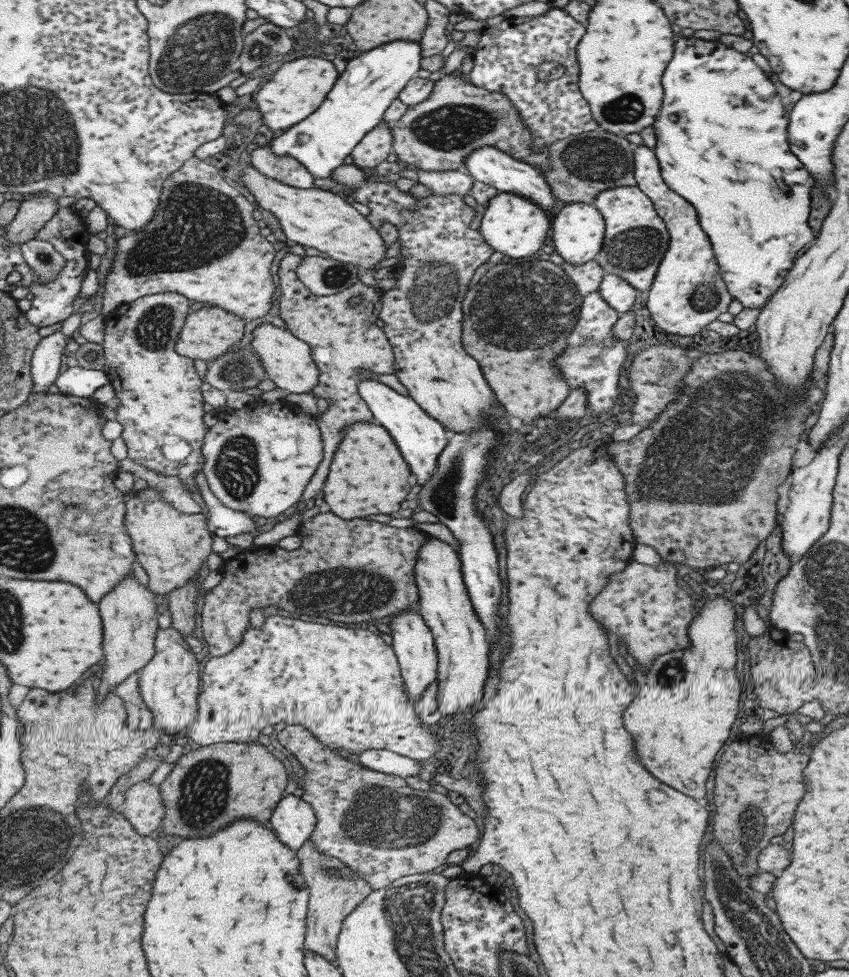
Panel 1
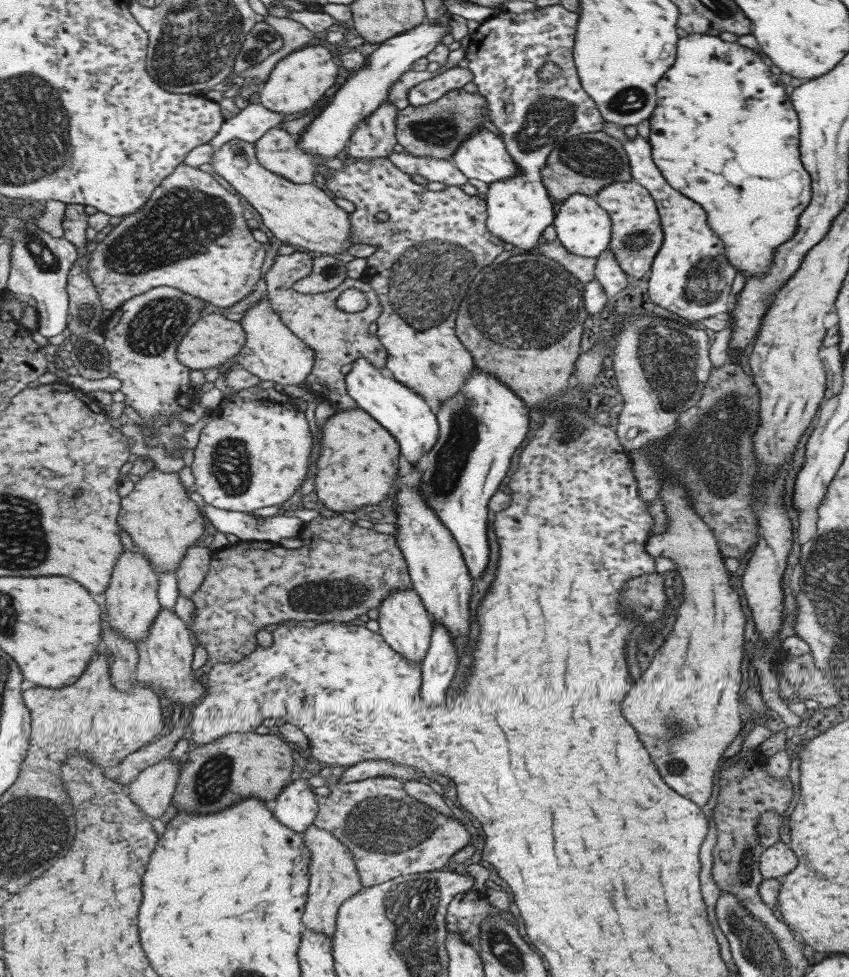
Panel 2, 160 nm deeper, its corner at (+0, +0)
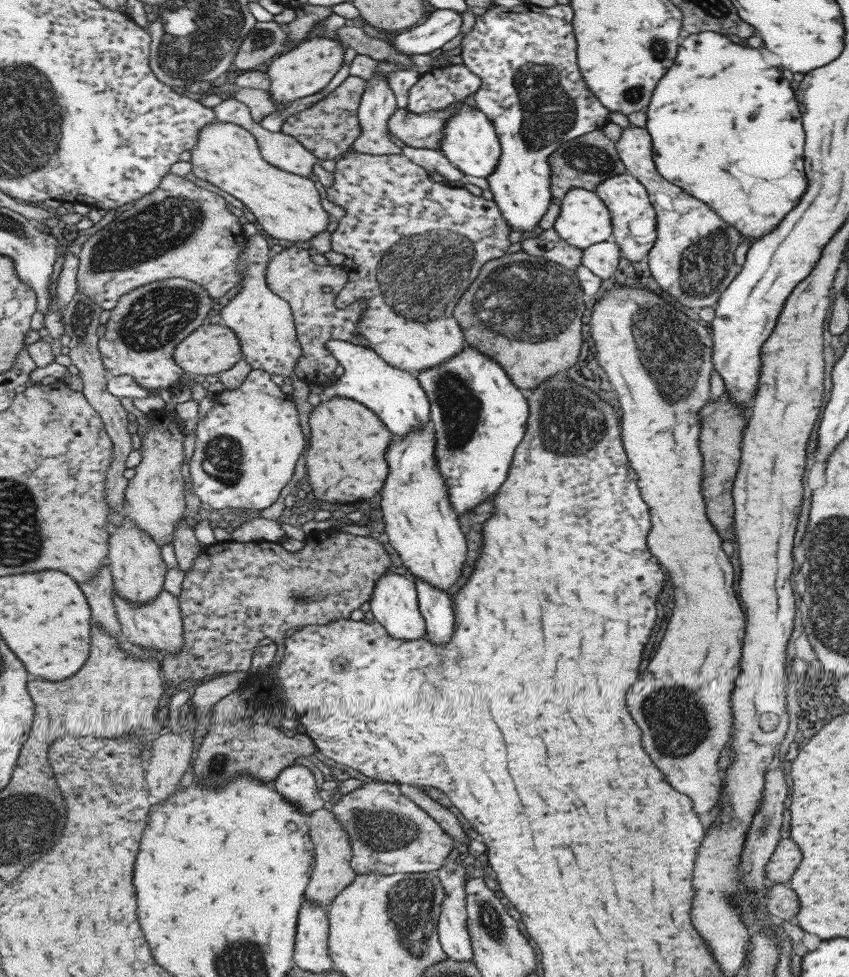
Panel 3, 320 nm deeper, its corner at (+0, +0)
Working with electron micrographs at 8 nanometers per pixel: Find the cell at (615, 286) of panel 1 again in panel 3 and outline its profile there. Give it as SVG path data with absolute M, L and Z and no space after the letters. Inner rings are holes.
M610 239L584 248L580 264L605 281L617 270L619 257L619 247Z

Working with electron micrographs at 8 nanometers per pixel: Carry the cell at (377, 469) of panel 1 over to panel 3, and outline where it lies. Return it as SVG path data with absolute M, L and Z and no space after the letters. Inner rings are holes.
M329 398L309 412L309 450L305 454L307 482L317 500L353 502L371 498L385 480L383 452L391 440L389 430L371 410L351 398Z

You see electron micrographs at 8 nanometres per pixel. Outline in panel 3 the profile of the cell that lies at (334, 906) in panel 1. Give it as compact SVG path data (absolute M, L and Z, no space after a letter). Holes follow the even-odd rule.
M321 807L314 810L309 815L310 834L314 846L314 858L312 877L309 878L309 894L305 898L320 904L320 907L327 910L327 904L336 897L347 884L353 882L356 875L351 869L350 860L352 850L350 849L350 840L342 824L330 813L329 807Z

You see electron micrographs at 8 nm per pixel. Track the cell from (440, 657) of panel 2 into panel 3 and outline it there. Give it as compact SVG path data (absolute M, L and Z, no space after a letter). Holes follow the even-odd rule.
M409 571L405 575L413 581L418 611L423 617L430 643L444 645L452 637L453 632L453 612L449 606L449 596L445 591L423 582Z

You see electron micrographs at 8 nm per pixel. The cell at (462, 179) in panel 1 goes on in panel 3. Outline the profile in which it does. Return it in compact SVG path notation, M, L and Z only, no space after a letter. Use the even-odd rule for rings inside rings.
M403 145L400 148L400 153L427 173L435 172L442 176L444 180L454 181L457 185L460 185L464 180L464 175L457 168L451 166L438 148L413 148Z

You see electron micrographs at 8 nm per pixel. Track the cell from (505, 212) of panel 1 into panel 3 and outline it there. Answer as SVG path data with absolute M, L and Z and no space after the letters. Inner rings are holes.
M493 4L486 9L484 14L474 18L474 24L471 30L464 35L460 44L461 50L459 56L461 62L467 67L469 72L480 78L479 88L473 93L475 106L479 109L494 125L494 131L500 144L500 155L495 165L495 170L487 176L488 191L486 194L492 196L492 201L498 206L501 216L510 226L510 230L520 230L529 232L538 225L539 219L545 214L549 206L550 195L550 166L548 165L548 156L562 143L574 138L580 137L588 132L601 129L608 122L608 110L593 96L592 92L585 86L582 76L580 75L576 63L576 42L574 40L572 28L572 8L567 4L556 4L549 8L541 8L539 6L522 4L506 9L500 5Z

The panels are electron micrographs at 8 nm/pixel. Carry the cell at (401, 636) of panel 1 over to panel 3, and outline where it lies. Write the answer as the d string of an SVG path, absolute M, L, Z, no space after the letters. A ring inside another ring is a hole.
M400 571L382 574L373 585L368 603L373 621L378 622L390 637L413 640L426 632L423 617L418 611L413 581Z

